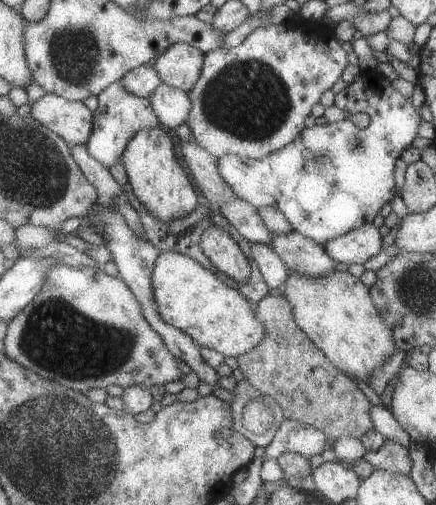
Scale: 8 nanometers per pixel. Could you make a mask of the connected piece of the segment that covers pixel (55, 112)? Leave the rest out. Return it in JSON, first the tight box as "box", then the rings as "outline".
{"box":[31,93,94,146],"outline":[[[47,93],[31,109],[32,118],[39,121],[42,125],[45,125],[45,128],[51,129],[56,135],[63,137],[69,146],[87,146],[93,134],[94,112],[85,103],[71,102],[62,96]]]}

